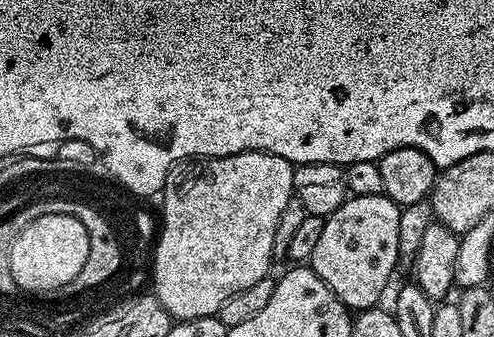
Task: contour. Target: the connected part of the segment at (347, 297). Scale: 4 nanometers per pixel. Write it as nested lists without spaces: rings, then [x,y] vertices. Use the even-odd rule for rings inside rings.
[[[386,194],[377,196],[351,196],[341,204],[333,213],[326,215],[321,237],[317,240],[317,248],[313,248],[309,259],[310,269],[314,270],[331,291],[343,301],[348,311],[358,312],[378,307],[391,282],[391,273],[395,264],[400,263],[398,250],[398,218],[399,205]]]

